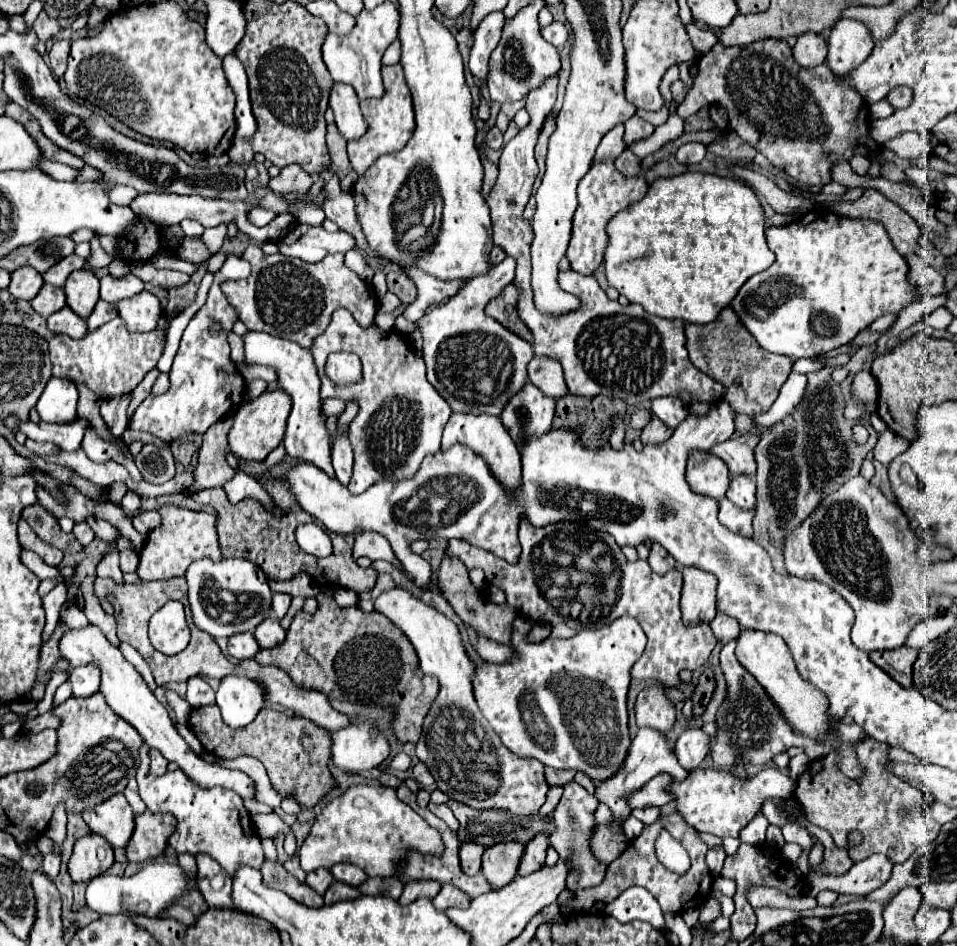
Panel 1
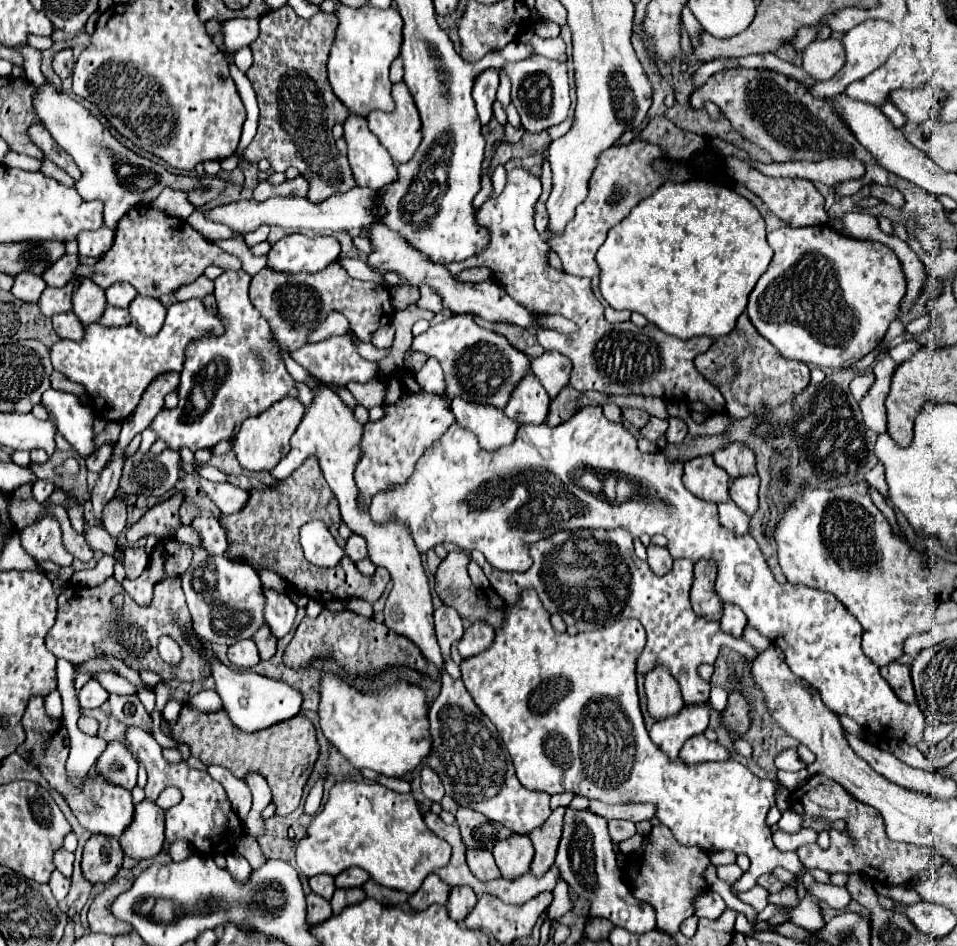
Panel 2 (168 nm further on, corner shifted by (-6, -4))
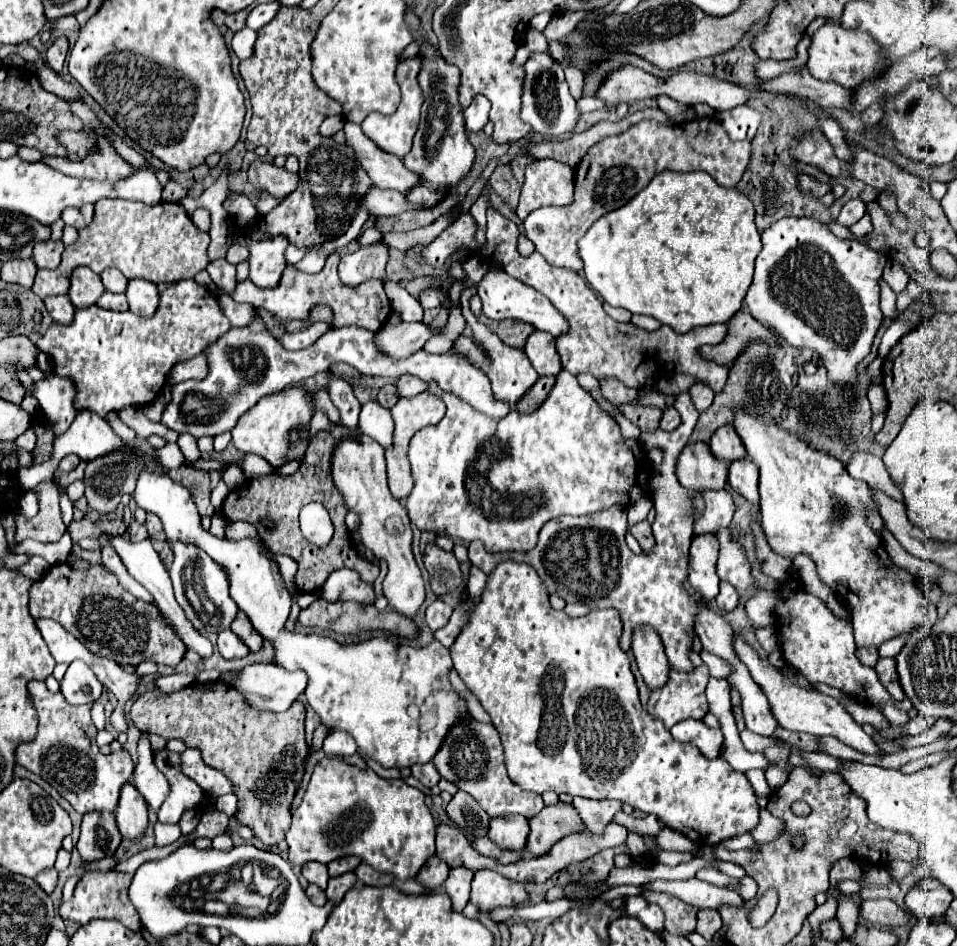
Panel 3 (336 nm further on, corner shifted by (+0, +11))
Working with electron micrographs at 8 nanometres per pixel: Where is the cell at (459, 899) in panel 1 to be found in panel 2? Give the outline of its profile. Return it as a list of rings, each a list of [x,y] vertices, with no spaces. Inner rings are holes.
[[[454,886],[446,904],[450,910],[450,918],[456,922],[462,922],[464,916],[472,912],[476,902],[478,902],[478,896],[470,886]]]

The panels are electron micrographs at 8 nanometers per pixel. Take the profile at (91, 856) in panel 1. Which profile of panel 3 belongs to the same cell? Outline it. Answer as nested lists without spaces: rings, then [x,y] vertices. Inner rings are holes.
[[[108,811],[86,813],[82,819],[82,833],[76,849],[84,861],[98,861],[112,857],[118,849],[122,837],[116,827],[114,815]]]

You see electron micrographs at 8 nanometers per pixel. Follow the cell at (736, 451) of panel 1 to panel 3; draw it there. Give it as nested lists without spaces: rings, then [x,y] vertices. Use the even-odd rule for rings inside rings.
[[[724,425],[724,427],[716,429],[716,433],[712,435],[708,445],[710,445],[714,457],[718,457],[720,461],[732,463],[732,461],[742,459],[746,455],[746,449],[732,425]]]

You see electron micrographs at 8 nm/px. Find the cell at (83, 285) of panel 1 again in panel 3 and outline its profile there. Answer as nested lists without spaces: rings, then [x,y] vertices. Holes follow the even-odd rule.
[[[76,267],[72,271],[68,297],[76,309],[94,305],[102,293],[104,293],[104,285],[102,285],[102,279],[98,273],[94,273],[88,267]]]

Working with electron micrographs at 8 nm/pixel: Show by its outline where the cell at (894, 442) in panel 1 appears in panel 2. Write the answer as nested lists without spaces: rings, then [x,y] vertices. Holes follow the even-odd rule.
[[[876,466],[876,468],[872,468],[868,474],[866,474],[866,484],[868,486],[872,486],[874,490],[878,490],[884,498],[888,498],[888,484],[886,484],[886,480],[884,480],[884,466]]]

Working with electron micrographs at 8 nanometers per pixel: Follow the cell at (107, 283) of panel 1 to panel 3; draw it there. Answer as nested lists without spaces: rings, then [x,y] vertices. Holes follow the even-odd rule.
[[[116,267],[104,269],[104,271],[100,273],[100,277],[102,277],[102,283],[104,283],[104,287],[106,287],[108,291],[112,291],[112,293],[124,293],[124,291],[126,291],[128,279],[126,279],[124,273],[118,271]]]

